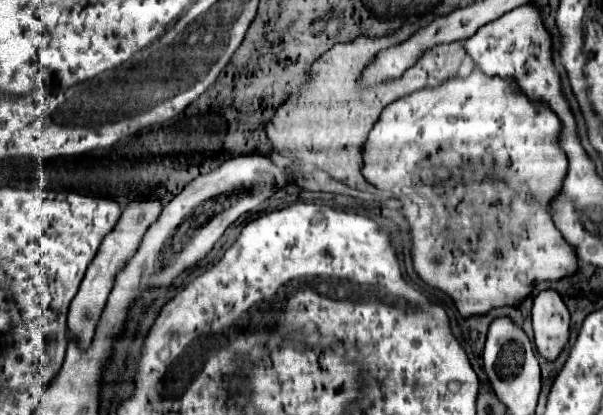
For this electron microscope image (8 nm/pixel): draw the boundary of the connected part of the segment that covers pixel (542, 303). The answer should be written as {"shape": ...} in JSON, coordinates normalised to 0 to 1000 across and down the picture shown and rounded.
{"shape":[[[905,694],[886,718],[882,771],[892,848],[902,863],[919,867],[945,810],[945,757],[919,694]]]}

